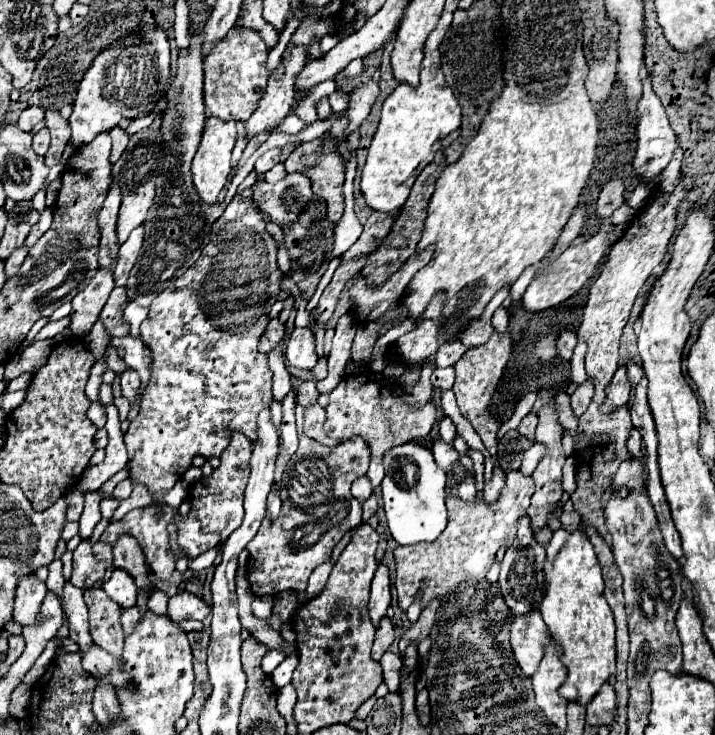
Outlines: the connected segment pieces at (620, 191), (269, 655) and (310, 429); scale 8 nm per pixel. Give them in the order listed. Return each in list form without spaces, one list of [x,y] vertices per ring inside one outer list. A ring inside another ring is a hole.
[[[612,178],[600,192],[598,202],[596,202],[596,212],[600,218],[610,218],[612,212],[624,202],[626,188],[618,178]]]
[[[270,650],[266,652],[266,656],[262,658],[262,670],[264,674],[272,674],[272,670],[286,658],[286,654],[282,650]]]
[[[314,404],[312,408],[308,408],[306,416],[304,416],[304,432],[306,432],[306,436],[310,436],[310,438],[314,438],[318,442],[326,442],[328,446],[340,444],[338,440],[332,440],[332,438],[326,436],[324,420],[326,420],[326,416],[324,416],[324,408],[320,404]]]

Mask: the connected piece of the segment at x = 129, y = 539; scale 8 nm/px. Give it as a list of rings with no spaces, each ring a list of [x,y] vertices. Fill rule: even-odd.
[[[124,534],[118,536],[118,540],[112,544],[112,554],[114,554],[114,566],[124,568],[138,584],[138,588],[148,588],[152,590],[154,586],[148,580],[148,568],[144,562],[144,552],[134,540],[134,536]]]

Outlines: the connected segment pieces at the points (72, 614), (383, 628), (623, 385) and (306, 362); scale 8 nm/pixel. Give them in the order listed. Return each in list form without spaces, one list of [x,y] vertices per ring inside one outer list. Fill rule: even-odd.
[[[70,580],[64,582],[64,594],[62,594],[62,606],[66,612],[66,622],[70,630],[70,638],[80,646],[88,648],[92,644],[90,632],[88,632],[88,608],[82,598],[82,590],[76,588]]]
[[[384,616],[380,620],[380,624],[376,626],[376,638],[374,638],[374,646],[372,646],[372,658],[380,660],[382,654],[390,648],[392,642],[394,642],[394,626],[392,626],[390,618]]]
[[[620,366],[616,370],[616,374],[612,376],[612,380],[610,380],[610,384],[606,386],[604,392],[606,392],[606,398],[600,404],[602,414],[610,414],[610,412],[614,412],[616,408],[620,408],[628,402],[630,384],[628,384],[628,378],[626,378],[626,368],[624,366]]]
[[[294,328],[288,346],[286,346],[286,360],[290,366],[300,370],[310,370],[318,356],[314,350],[314,334],[310,328]]]

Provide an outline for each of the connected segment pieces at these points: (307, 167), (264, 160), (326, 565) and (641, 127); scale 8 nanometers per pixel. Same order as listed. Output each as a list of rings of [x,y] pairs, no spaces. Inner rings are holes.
[[[314,138],[310,142],[300,144],[298,148],[294,148],[288,158],[284,160],[284,168],[286,172],[302,172],[310,178],[312,182],[312,192],[320,198],[326,200],[328,206],[328,220],[332,220],[332,224],[336,224],[336,220],[340,218],[342,210],[344,210],[344,196],[342,196],[342,184],[344,184],[344,162],[340,158],[338,150],[324,150],[324,140],[322,138]]]
[[[272,148],[272,150],[264,152],[264,154],[262,154],[262,156],[256,160],[254,170],[256,170],[258,174],[268,172],[272,166],[276,166],[276,164],[280,162],[280,156],[282,156],[282,150],[280,150],[280,148]]]
[[[328,558],[326,562],[322,562],[322,564],[318,564],[318,566],[314,568],[314,572],[310,574],[310,580],[308,580],[308,588],[306,588],[308,598],[312,598],[312,596],[316,596],[318,592],[322,592],[322,588],[326,586],[326,580],[328,580],[330,570],[332,570],[332,558]]]
[[[652,76],[644,78],[642,84],[644,84],[644,92],[642,92],[642,98],[638,102],[638,126],[636,126],[638,150],[634,156],[634,168],[650,184],[650,188],[654,188],[658,184],[658,174],[662,172],[662,168],[666,168],[666,164],[672,158],[672,152],[676,148],[676,134],[668,122],[666,110],[662,108],[658,94],[652,88]]]

